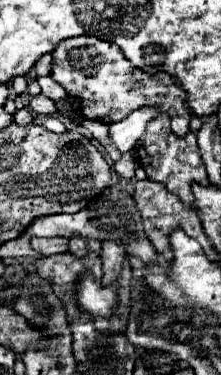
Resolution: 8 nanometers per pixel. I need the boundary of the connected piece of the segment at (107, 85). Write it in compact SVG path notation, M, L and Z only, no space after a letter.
M80 35L58 43L58 47L52 51L52 57L52 79L66 89L72 105L78 109L80 115L86 115L90 119L120 121L130 111L142 105L158 105L160 109L164 107L164 113L168 113L174 121L176 135L184 135L188 131L190 113L186 106L186 92L176 87L172 77L162 71L156 75L148 75L142 69L134 67L122 55L116 43L106 43L98 37Z

